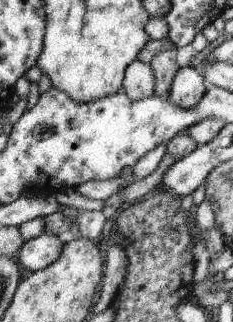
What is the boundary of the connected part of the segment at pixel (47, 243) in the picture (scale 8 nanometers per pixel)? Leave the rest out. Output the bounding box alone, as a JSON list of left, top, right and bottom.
[16,231,63,273]

